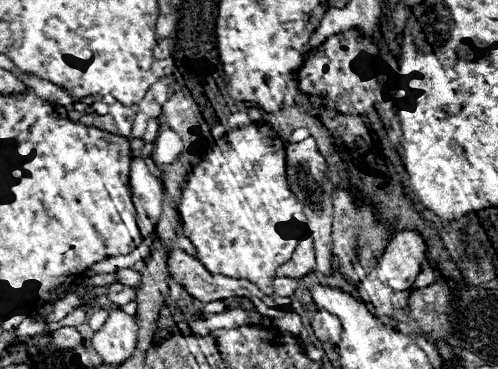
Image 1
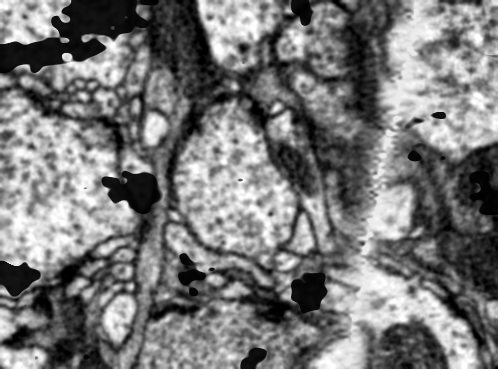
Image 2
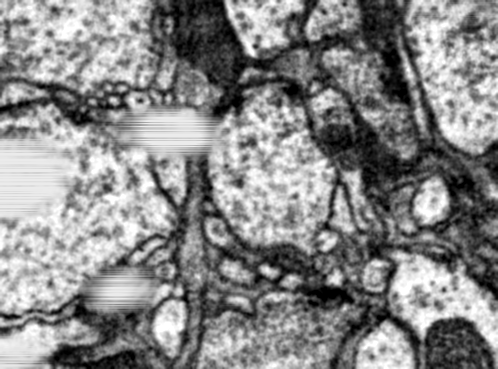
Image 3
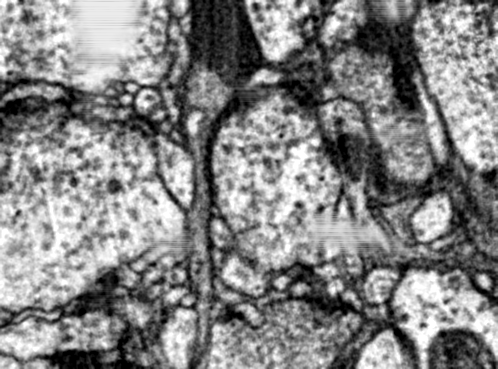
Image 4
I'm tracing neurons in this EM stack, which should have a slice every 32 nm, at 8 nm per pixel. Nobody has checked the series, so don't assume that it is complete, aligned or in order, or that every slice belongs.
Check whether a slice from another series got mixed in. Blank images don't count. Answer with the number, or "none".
none

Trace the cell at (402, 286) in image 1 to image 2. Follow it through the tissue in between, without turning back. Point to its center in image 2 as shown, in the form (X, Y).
(392, 220)

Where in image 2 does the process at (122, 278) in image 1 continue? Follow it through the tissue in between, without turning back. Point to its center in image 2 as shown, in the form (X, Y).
(123, 255)

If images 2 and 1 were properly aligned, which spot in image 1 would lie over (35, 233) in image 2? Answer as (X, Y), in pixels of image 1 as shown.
(34, 241)

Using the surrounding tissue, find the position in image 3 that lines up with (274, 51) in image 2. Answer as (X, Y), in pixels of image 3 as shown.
(303, 35)

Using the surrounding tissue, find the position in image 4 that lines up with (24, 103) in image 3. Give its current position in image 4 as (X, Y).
(31, 97)

